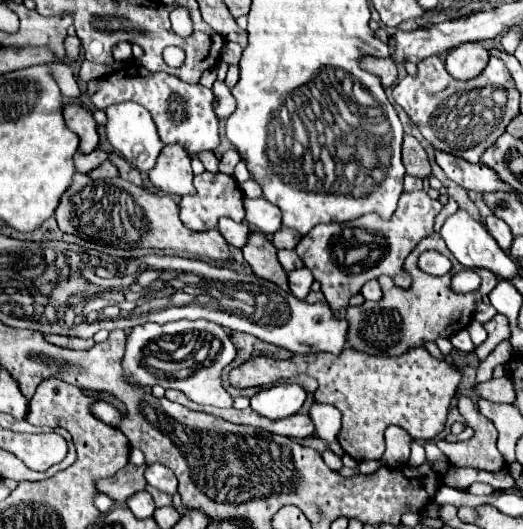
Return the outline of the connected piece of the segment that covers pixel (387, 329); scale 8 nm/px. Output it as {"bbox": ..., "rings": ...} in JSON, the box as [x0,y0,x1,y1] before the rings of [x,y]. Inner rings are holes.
{"bbox":[346,234,496,356],"rings":[[[432,234],[424,238],[406,258],[404,262],[404,272],[410,274],[412,284],[410,288],[400,288],[392,282],[388,276],[380,276],[378,282],[382,286],[382,298],[378,302],[364,302],[362,306],[348,306],[346,310],[346,320],[348,320],[348,346],[372,356],[400,356],[408,352],[412,346],[424,346],[426,342],[436,342],[438,338],[450,338],[454,332],[458,332],[462,326],[468,324],[468,310],[470,310],[470,320],[472,312],[476,310],[476,304],[484,298],[484,292],[490,294],[490,290],[496,286],[496,276],[490,270],[474,270],[476,274],[484,274],[484,284],[470,294],[454,294],[450,288],[450,278],[454,272],[464,270],[460,262],[454,262],[448,246],[438,234]],[[426,250],[436,250],[450,258],[452,270],[444,276],[432,276],[424,270],[418,268],[418,256]]]}

